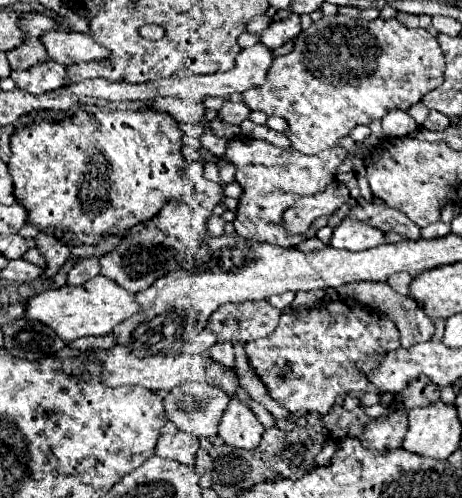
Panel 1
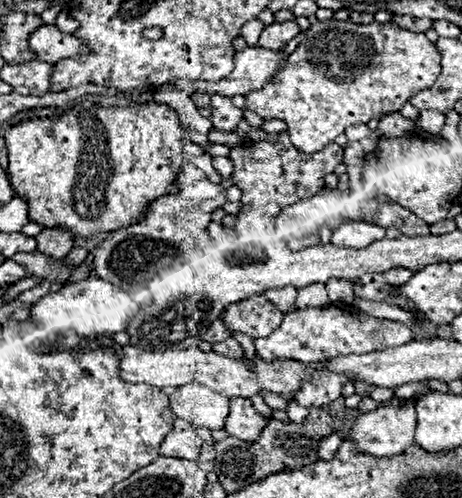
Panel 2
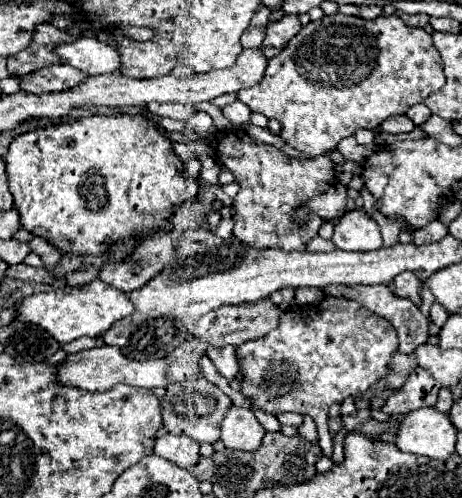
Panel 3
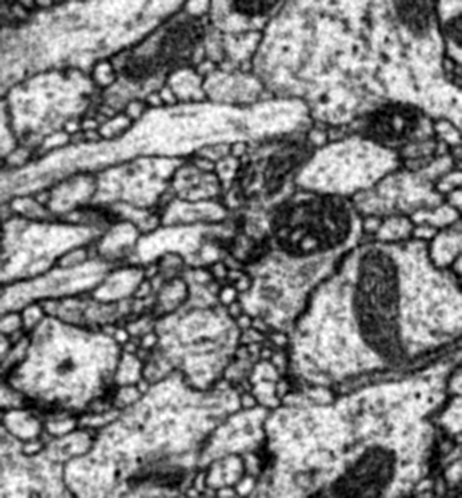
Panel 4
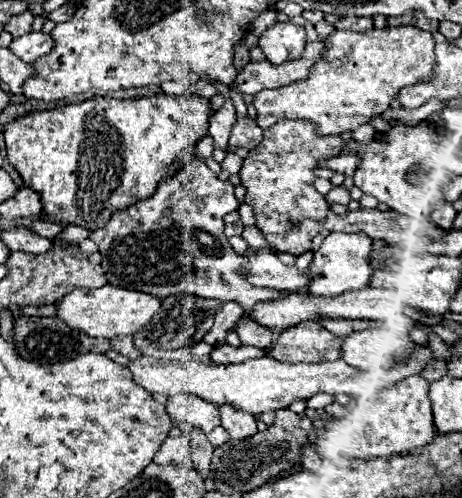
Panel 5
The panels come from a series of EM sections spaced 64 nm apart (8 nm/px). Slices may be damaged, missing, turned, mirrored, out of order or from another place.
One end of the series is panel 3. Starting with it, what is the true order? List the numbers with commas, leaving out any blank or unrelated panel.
3, 1, 2, 4, 5

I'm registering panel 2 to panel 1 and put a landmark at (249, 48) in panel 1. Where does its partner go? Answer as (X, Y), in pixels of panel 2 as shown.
(244, 50)

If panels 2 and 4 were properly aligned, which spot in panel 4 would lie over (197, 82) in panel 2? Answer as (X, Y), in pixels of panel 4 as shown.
(295, 408)

